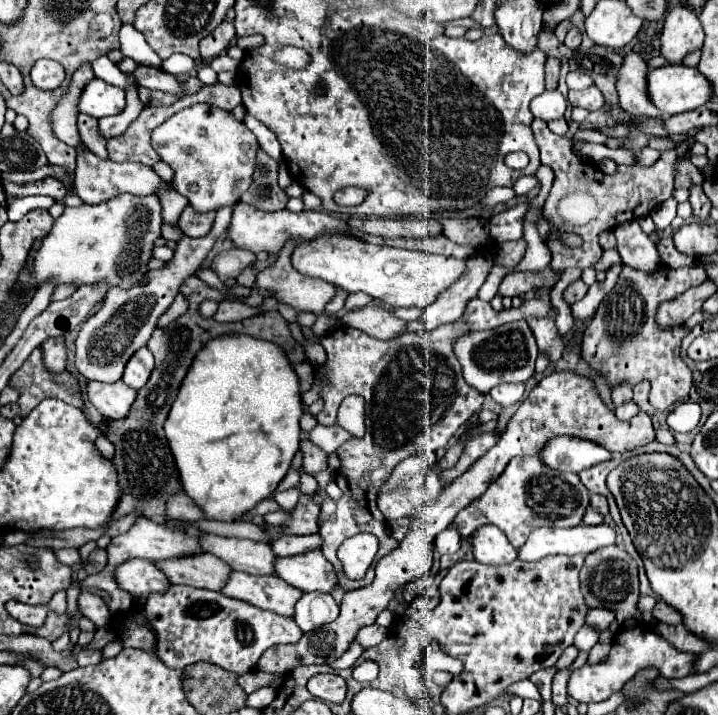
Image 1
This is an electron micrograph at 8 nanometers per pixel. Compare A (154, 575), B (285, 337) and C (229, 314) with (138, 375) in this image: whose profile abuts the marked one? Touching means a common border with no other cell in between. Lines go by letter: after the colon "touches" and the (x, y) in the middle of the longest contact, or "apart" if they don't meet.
A: apart
B: touches (153, 366)
C: apart

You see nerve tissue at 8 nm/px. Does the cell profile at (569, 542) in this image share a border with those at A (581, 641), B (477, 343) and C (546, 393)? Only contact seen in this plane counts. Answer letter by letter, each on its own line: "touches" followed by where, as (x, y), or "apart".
A: apart
B: apart
C: apart

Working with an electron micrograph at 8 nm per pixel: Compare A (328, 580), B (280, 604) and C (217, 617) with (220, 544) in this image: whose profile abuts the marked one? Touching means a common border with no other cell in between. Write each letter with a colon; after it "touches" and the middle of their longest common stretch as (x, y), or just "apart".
A: touches (274, 566)
B: touches (253, 574)
C: apart

